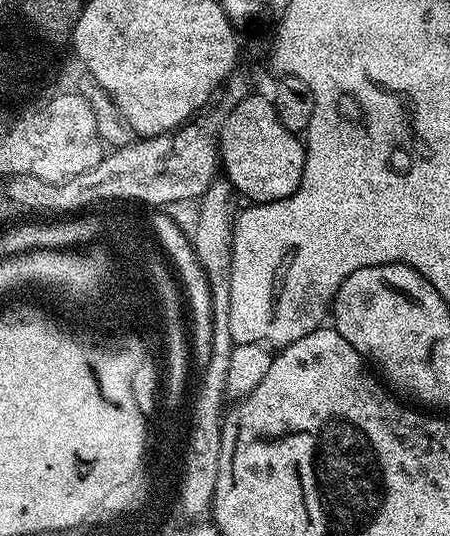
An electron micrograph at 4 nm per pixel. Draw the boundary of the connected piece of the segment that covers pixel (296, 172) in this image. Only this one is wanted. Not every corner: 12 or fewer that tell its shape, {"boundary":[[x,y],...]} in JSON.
{"boundary":[[258,93],[220,131],[222,174],[252,204],[288,199],[304,140]]}

